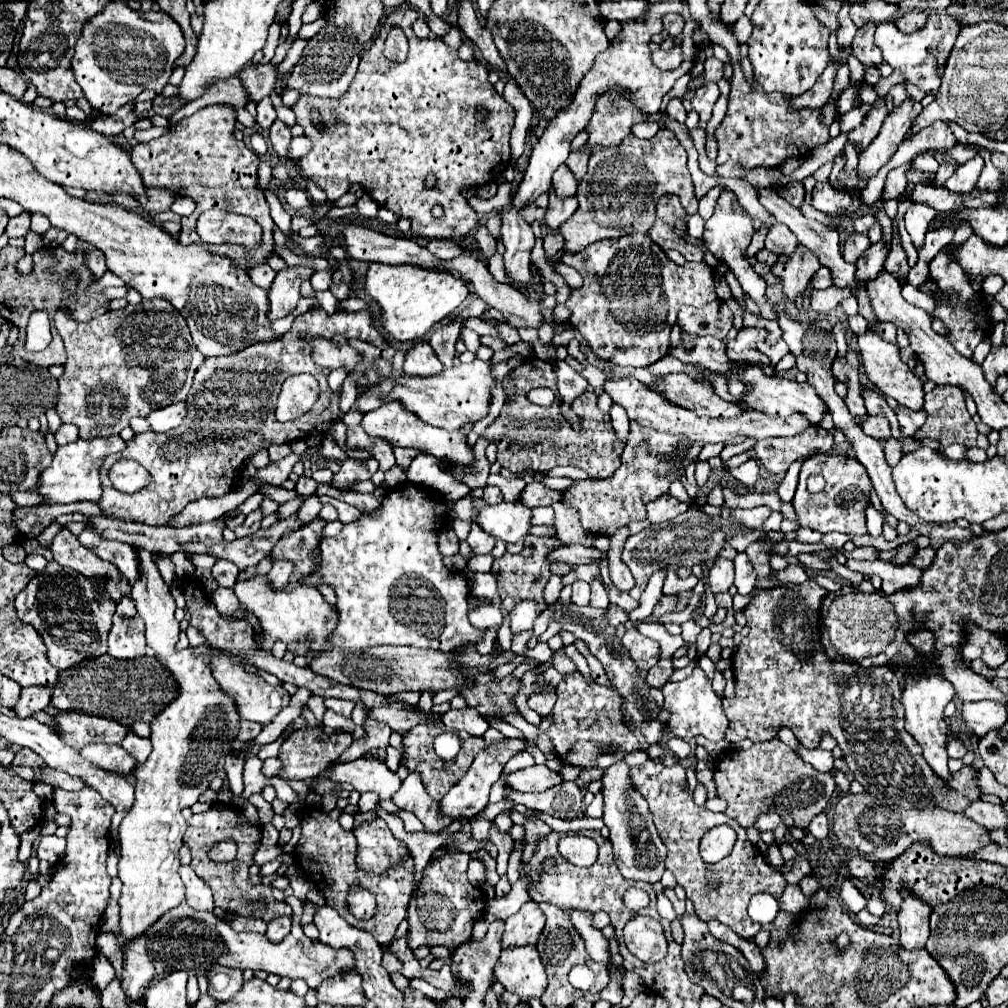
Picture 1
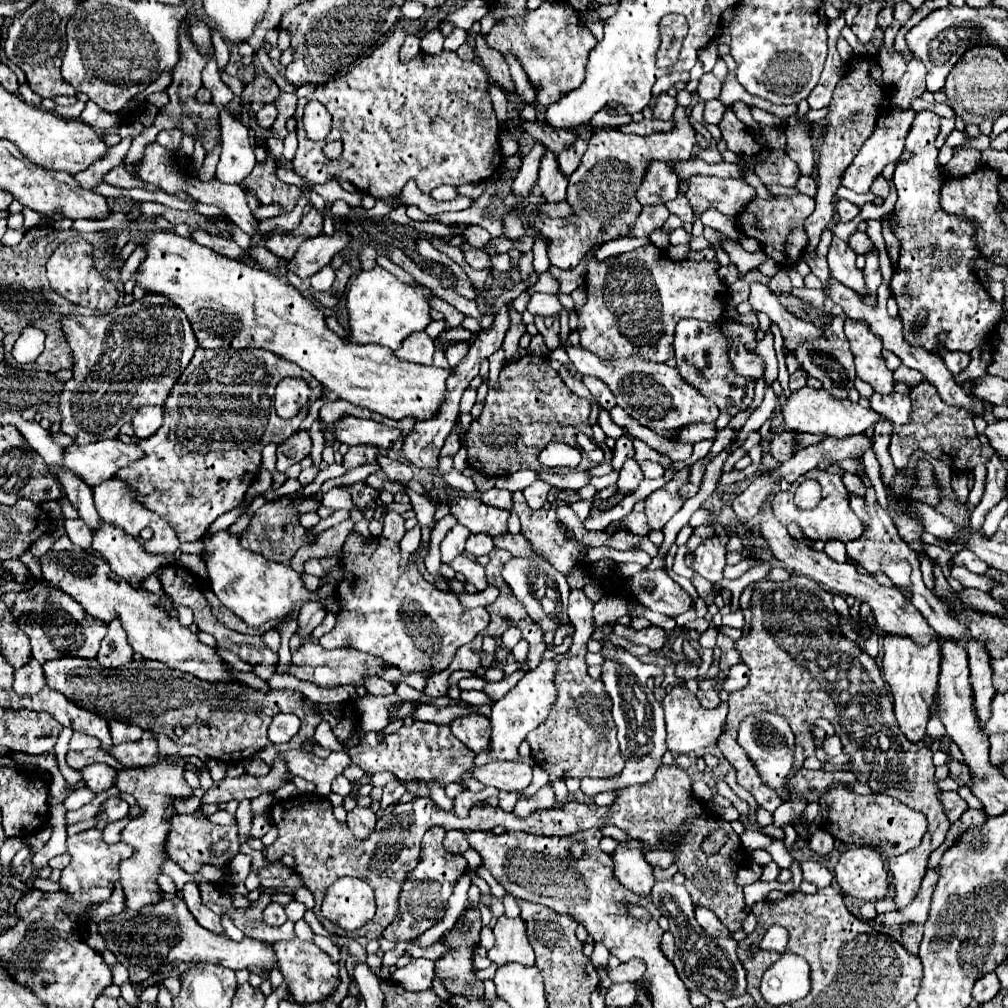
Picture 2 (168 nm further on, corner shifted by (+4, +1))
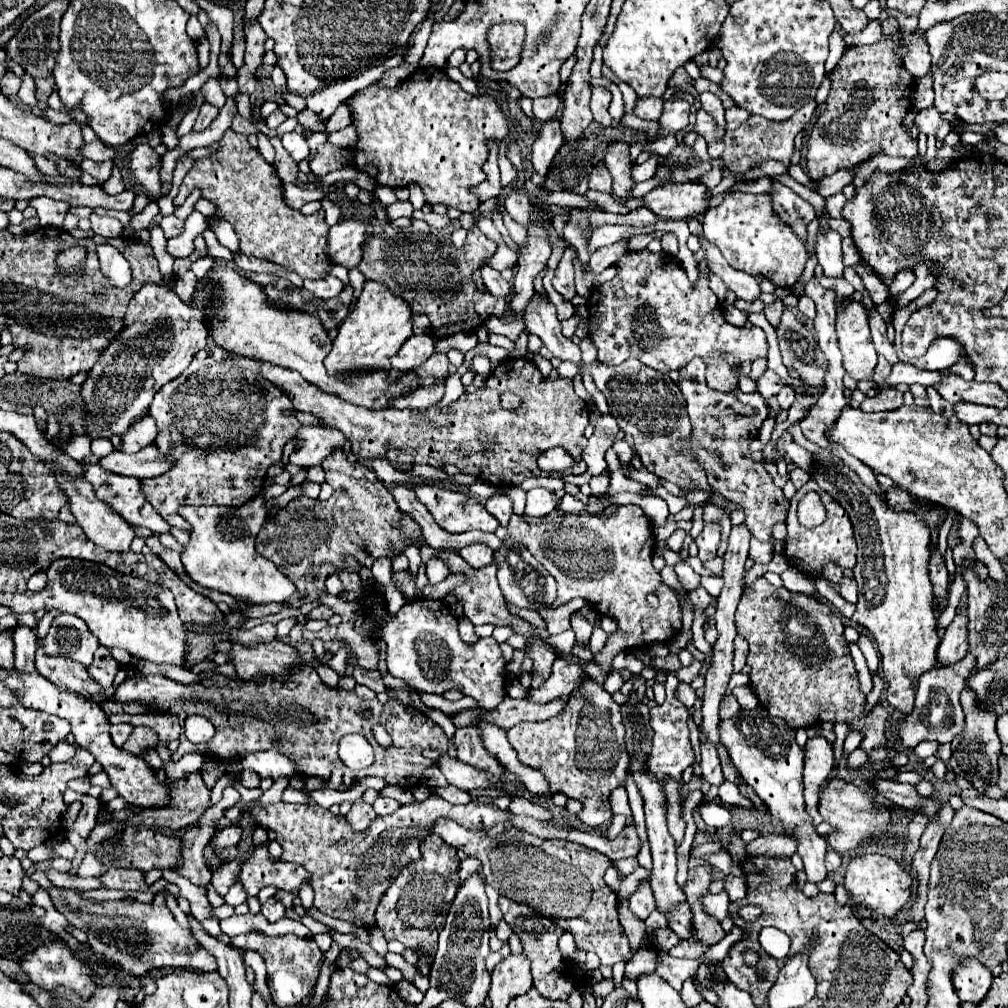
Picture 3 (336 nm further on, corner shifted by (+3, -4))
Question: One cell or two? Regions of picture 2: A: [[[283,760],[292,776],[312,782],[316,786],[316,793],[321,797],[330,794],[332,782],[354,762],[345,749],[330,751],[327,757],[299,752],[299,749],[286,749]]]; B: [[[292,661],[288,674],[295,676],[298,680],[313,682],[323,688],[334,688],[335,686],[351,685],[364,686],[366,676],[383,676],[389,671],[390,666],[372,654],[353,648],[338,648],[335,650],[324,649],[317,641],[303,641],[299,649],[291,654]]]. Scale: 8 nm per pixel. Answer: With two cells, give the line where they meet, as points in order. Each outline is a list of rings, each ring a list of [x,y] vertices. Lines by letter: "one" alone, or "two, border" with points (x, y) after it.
A: one
B: one

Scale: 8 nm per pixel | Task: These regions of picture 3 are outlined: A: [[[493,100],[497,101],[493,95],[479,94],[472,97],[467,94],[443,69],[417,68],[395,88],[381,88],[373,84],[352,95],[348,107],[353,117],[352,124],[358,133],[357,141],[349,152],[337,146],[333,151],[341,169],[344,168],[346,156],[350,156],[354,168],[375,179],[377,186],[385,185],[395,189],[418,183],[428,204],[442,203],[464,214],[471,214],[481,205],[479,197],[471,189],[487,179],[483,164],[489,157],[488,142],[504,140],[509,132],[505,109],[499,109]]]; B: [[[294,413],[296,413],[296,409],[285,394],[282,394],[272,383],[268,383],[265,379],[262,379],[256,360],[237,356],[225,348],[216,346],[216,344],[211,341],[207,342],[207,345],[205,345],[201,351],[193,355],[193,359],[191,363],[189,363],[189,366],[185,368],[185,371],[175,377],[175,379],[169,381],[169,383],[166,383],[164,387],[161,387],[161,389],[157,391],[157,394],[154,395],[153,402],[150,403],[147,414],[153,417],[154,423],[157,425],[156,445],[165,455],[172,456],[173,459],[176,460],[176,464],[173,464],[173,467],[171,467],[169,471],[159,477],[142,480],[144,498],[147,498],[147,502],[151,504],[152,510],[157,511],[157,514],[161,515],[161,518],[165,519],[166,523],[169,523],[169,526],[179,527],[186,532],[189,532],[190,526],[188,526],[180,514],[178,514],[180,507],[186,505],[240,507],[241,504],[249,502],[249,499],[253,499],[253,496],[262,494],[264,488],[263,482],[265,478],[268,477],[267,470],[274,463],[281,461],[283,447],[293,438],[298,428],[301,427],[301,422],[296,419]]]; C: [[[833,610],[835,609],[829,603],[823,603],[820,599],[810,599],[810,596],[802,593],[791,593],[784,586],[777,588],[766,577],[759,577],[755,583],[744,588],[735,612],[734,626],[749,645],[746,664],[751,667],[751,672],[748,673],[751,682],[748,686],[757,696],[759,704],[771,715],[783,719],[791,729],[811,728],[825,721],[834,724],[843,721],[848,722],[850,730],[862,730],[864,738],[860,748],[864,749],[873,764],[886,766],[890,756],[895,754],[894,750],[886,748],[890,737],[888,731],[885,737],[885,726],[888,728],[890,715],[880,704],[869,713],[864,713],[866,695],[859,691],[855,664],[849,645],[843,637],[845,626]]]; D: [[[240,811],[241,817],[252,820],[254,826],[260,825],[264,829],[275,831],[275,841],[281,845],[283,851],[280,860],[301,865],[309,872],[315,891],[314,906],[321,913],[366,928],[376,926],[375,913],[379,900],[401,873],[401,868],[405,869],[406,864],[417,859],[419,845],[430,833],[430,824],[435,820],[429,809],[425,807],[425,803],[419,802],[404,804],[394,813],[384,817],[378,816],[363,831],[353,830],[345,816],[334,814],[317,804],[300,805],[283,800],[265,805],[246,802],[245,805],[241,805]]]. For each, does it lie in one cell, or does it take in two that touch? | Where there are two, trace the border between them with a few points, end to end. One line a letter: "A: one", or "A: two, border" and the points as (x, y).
A: one
B: one
C: one
D: one

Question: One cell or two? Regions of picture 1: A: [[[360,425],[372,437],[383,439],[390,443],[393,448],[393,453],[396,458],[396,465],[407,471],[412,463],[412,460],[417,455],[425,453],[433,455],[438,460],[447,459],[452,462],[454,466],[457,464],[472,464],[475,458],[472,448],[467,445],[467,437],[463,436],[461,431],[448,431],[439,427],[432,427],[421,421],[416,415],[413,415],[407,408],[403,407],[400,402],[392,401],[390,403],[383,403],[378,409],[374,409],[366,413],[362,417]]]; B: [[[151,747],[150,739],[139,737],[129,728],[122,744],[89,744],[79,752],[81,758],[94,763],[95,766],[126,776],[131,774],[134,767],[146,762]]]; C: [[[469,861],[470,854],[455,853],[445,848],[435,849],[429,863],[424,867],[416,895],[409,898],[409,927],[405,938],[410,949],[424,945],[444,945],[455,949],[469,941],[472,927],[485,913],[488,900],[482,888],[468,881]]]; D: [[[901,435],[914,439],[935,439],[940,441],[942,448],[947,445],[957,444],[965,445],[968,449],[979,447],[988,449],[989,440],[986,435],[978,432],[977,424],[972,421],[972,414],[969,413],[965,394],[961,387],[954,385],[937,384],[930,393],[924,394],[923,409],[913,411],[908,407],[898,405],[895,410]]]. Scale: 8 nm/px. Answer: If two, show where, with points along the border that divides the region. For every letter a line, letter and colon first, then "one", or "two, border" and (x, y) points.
A: two, border (393, 448), (395, 446), (412, 447), (422, 452)
B: two, border (121, 744), (130, 754), (138, 764)
C: one
D: two, border (923, 409), (926, 415), (925, 420), (913, 434), (913, 437)

